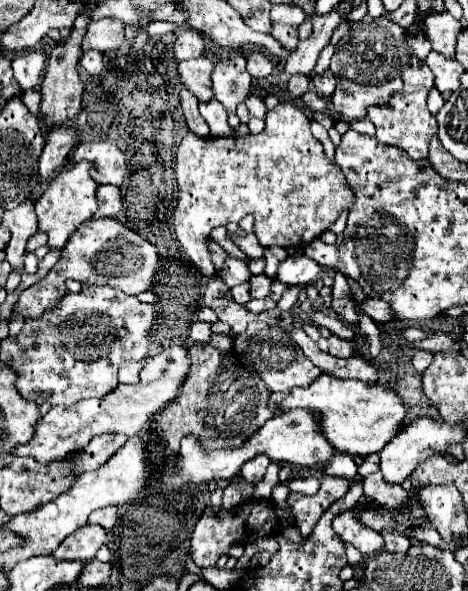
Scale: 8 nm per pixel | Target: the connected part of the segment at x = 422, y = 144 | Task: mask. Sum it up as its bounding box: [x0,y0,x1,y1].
[367,26,437,160]

